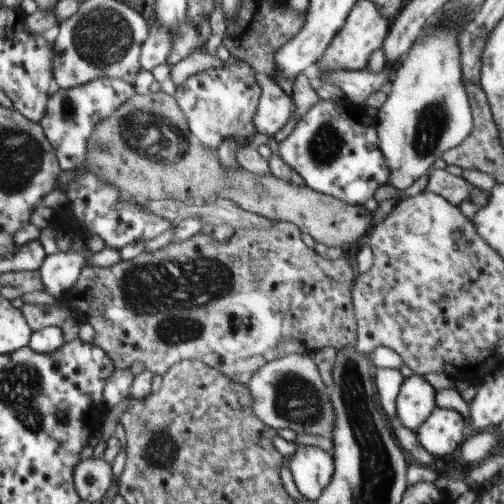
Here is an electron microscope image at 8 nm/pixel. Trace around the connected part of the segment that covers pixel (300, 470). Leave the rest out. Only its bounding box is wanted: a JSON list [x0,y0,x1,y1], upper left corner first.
[288,445,334,503]

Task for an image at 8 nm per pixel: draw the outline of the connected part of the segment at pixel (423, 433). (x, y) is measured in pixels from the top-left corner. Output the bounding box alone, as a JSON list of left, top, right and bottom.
[416,407,468,460]

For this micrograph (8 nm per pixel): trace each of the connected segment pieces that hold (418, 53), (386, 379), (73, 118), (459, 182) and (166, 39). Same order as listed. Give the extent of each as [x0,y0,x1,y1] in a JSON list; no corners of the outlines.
[[377,20,473,191],[375,368,404,420],[39,77,135,171],[426,170,473,206],[140,20,171,71]]

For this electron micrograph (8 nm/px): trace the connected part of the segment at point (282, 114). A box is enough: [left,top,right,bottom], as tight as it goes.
[252,72,295,138]

